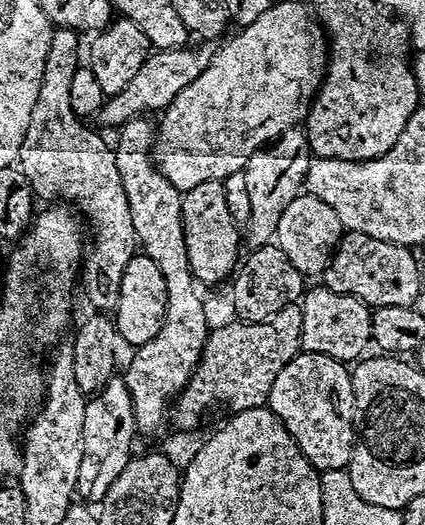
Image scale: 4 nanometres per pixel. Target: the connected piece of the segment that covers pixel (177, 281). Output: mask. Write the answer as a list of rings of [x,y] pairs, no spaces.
[[[146,116],[134,117],[125,122],[118,130],[120,141],[114,146],[117,159],[117,171],[121,171],[121,181],[125,183],[125,191],[129,199],[129,209],[133,215],[135,230],[139,236],[139,245],[146,256],[151,257],[161,267],[167,283],[167,315],[161,331],[149,343],[138,346],[133,362],[126,367],[123,378],[134,397],[134,417],[136,430],[151,437],[161,434],[169,423],[171,400],[174,400],[187,388],[195,373],[199,360],[203,358],[203,349],[207,345],[207,337],[213,328],[213,321],[207,318],[207,305],[199,294],[200,286],[191,271],[189,251],[183,226],[183,193],[173,185],[166,173],[159,168],[153,150],[157,145],[157,129],[147,122]]]

